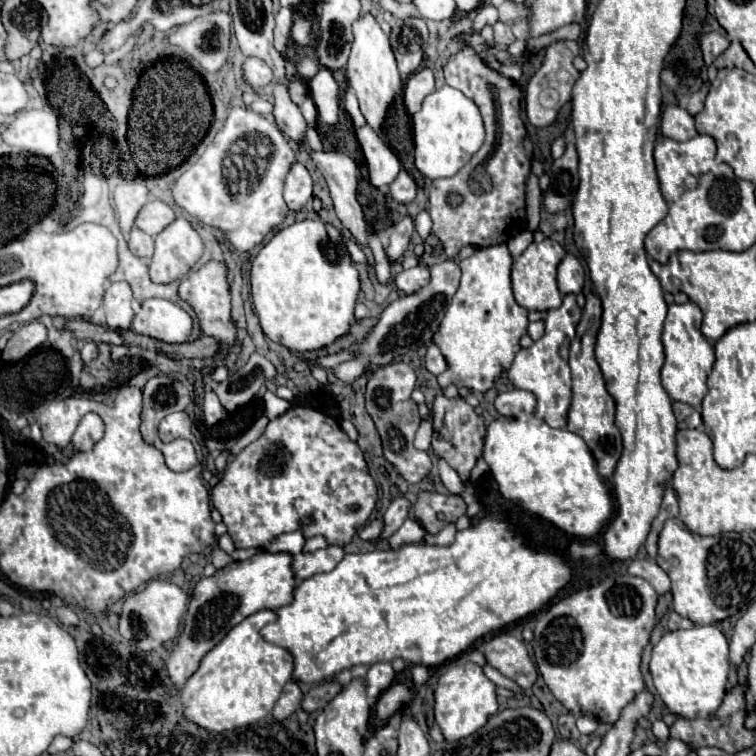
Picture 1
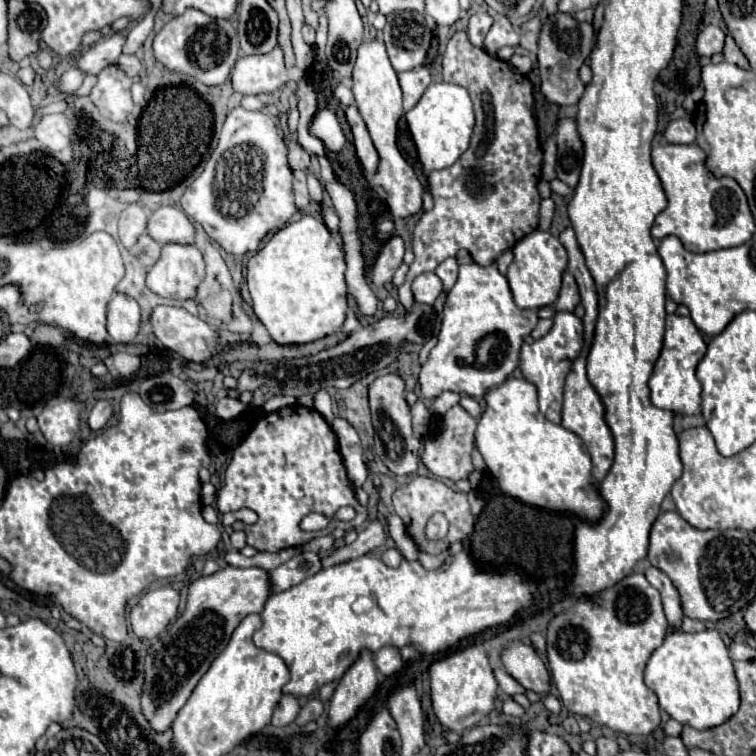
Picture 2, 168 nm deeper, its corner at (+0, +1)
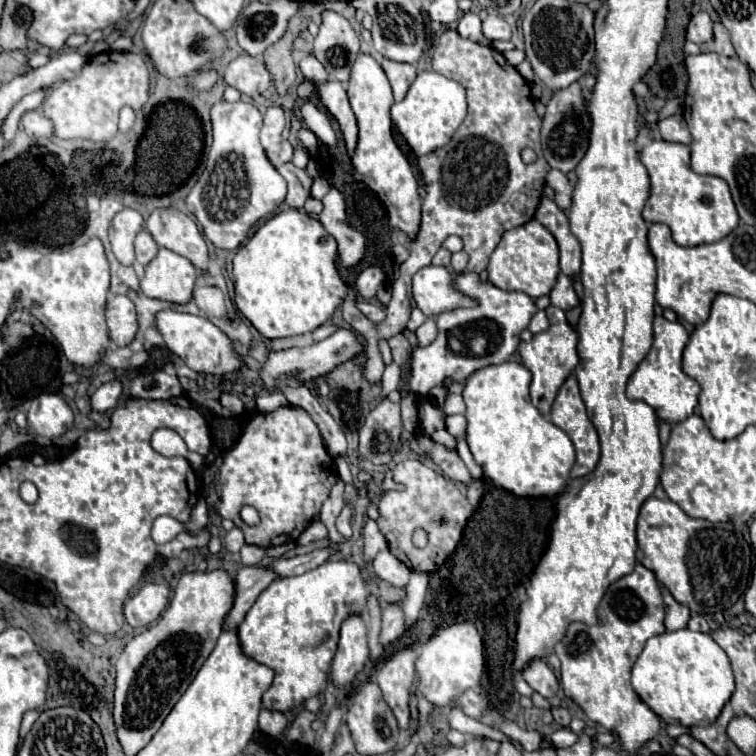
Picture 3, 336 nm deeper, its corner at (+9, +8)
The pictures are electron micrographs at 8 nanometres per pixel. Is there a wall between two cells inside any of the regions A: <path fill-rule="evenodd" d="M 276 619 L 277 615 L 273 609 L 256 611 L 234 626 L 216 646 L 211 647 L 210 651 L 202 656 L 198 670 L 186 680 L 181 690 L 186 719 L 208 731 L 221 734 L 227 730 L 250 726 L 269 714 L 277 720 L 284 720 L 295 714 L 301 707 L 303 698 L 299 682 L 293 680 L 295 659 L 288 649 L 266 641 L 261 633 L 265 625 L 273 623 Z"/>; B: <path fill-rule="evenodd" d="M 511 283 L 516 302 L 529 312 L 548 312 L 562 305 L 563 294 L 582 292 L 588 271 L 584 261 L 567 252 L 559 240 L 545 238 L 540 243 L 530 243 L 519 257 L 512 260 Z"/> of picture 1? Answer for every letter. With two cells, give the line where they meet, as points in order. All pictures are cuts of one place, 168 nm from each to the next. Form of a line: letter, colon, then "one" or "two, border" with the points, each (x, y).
A: two, border (292, 680), (280, 691), (270, 711), (271, 713)
B: two, border (566, 251), (556, 268), (557, 287), (563, 293)

